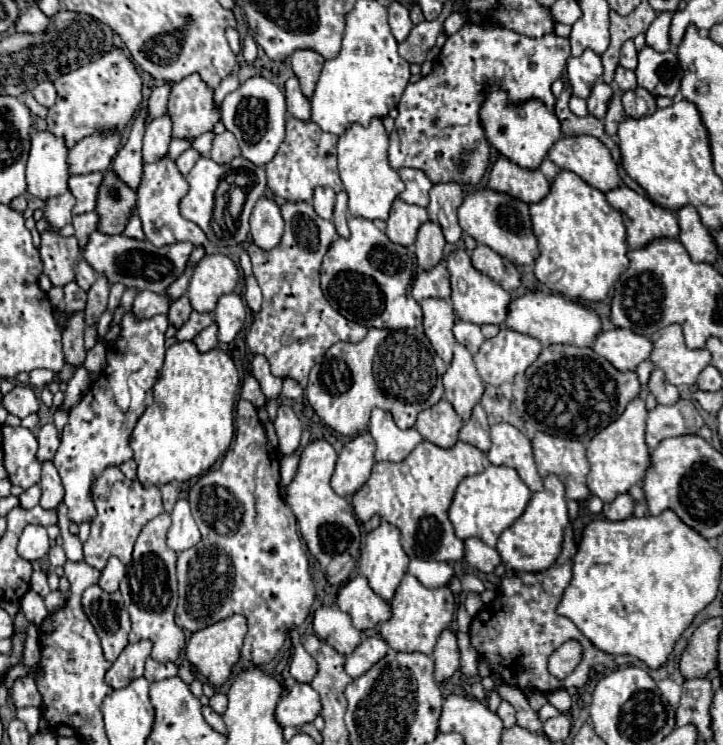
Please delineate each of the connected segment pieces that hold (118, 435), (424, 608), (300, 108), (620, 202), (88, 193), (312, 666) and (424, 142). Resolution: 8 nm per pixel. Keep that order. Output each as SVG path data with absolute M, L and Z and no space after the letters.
M130 312L124 314L122 334L114 342L112 350L108 350L108 366L90 386L94 388L94 400L88 402L84 414L82 400L68 412L68 424L62 430L62 444L54 456L54 466L66 490L64 504L68 506L68 518L72 524L80 526L94 520L96 508L92 502L92 484L96 476L108 466L120 466L132 458L128 438L142 412L128 412L128 380L132 378L144 390L152 388L162 366L166 328L168 318L162 314L144 320L136 320Z
M408 572L402 578L394 598L390 600L390 610L392 610L390 620L380 622L376 626L378 634L388 642L388 646L400 652L422 652L430 656L440 632L454 618L454 594L446 586L426 588Z
M296 76L286 80L286 104L288 114L292 114L298 120L310 120L310 98L302 94Z
M622 184L614 190L608 190L606 200L624 216L630 248L642 248L646 242L660 236L678 236L678 218L674 218L674 212L654 204L648 196L638 194Z
M102 172L70 176L70 180L68 180L68 188L70 188L70 192L76 196L74 214L92 212L92 210L96 208L98 188L100 188L100 184L102 184L102 178L104 178Z
M292 630L292 642L294 642L294 656L290 660L290 674L298 680L298 682L310 682L316 672L318 672L318 664L316 660L302 648L298 632Z
M466 22L460 32L446 38L440 56L434 62L434 68L428 76L422 76L418 82L408 84L400 104L398 104L398 118L396 126L390 134L388 158L392 168L418 168L424 170L432 182L462 182L462 184L478 184L482 174L488 168L490 146L484 140L478 108L484 98L484 88L490 84L500 84L506 92L510 102L520 104L528 98L538 98L546 104L546 108L554 110L554 94L550 90L552 82L558 80L566 68L566 60L570 58L570 42L568 38L560 38L556 34L546 34L546 38L526 38L522 34L514 34L512 30L498 28L498 26L482 26L474 22Z

